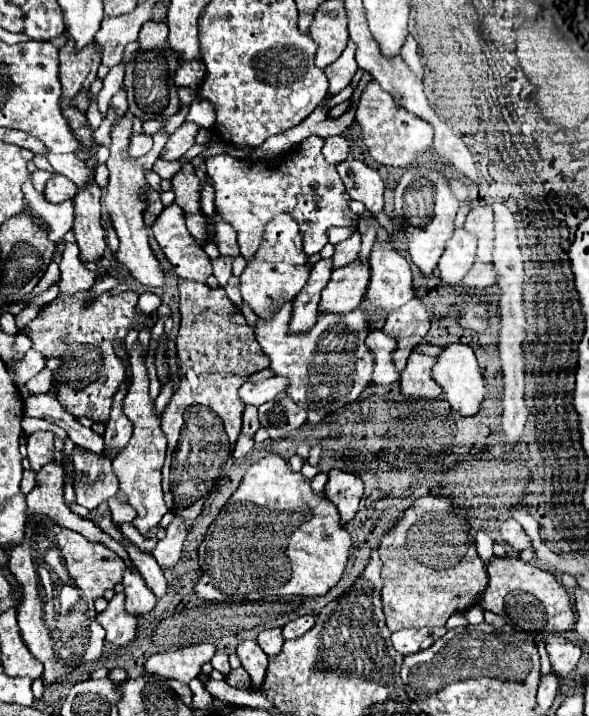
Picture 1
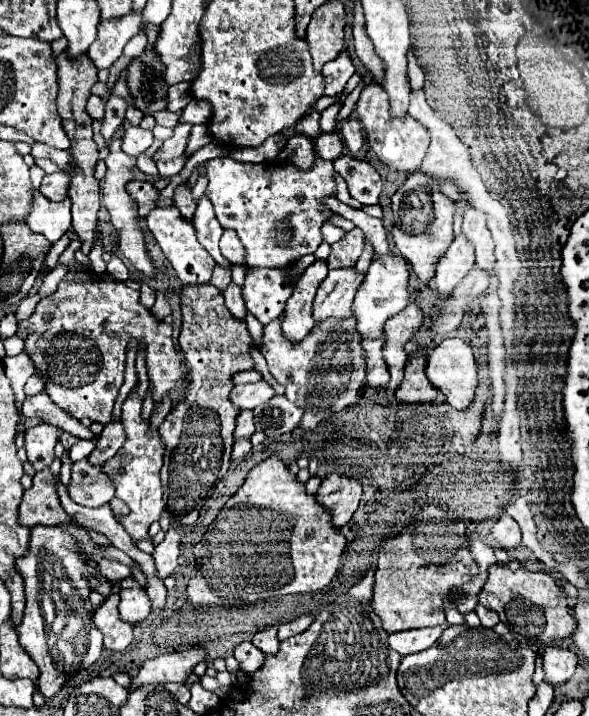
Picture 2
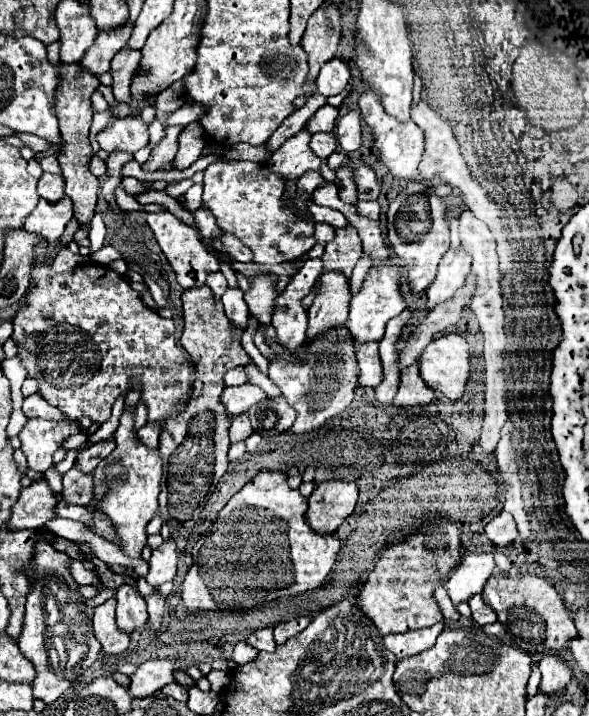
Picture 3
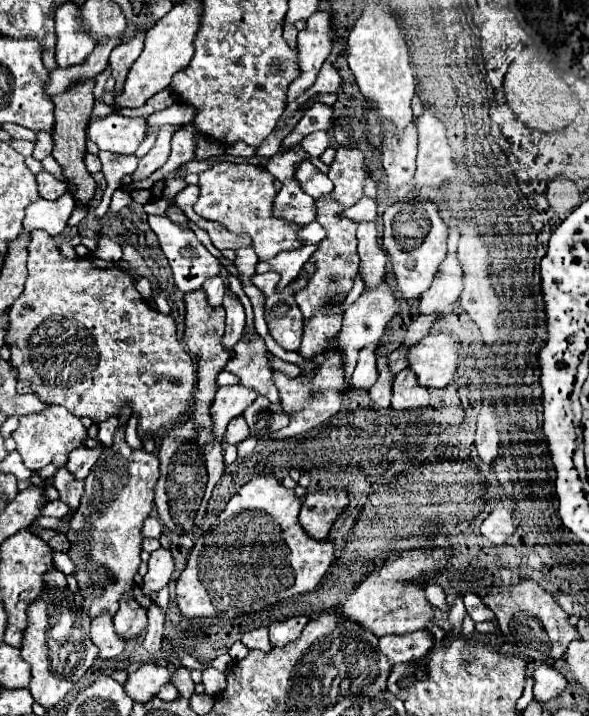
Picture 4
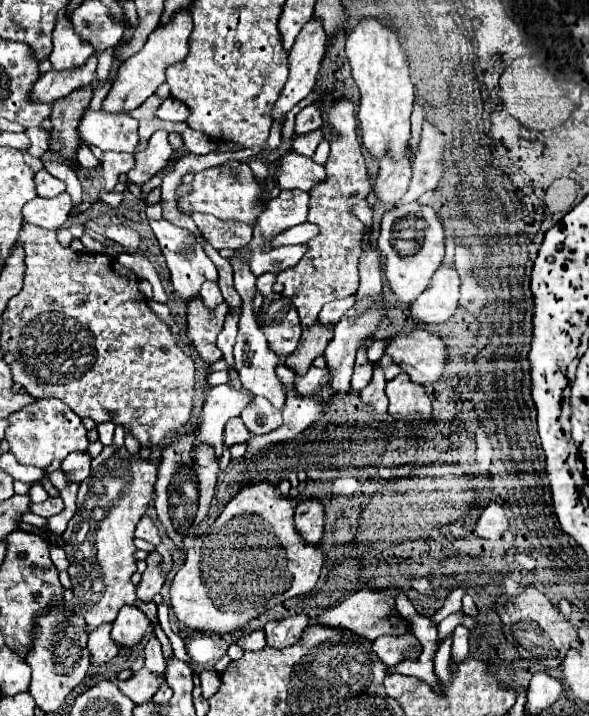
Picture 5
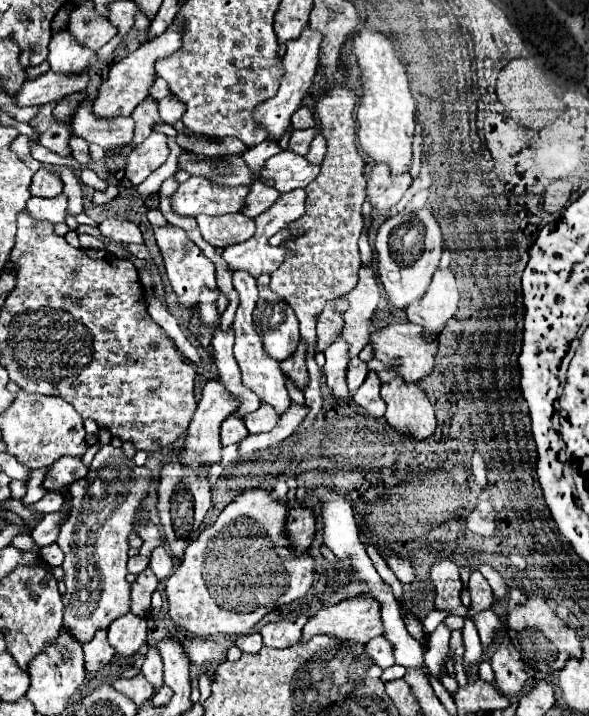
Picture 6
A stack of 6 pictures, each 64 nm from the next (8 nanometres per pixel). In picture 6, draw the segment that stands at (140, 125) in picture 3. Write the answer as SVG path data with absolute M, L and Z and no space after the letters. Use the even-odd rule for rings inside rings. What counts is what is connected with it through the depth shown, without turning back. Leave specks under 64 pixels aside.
M80 106L76 118L70 122L72 134L84 138L86 142L98 144L104 150L116 150L132 146L134 120L128 118L98 118L90 106Z

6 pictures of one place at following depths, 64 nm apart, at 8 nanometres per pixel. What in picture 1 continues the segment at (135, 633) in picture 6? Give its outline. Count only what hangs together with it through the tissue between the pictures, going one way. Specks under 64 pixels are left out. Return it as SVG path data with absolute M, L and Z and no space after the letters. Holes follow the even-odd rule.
M130 568L124 570L124 594L126 594L126 610L140 616L150 612L156 606L154 592L146 586L140 572L132 572Z

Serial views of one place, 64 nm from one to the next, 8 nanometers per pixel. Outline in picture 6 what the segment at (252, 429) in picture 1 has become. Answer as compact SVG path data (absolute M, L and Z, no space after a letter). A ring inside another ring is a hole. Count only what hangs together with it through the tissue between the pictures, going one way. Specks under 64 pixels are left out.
M230 416L228 420L224 420L224 422L222 422L222 428L220 428L222 446L236 444L236 442L244 440L246 436L248 436L248 430L246 430L244 422L242 422L238 416Z

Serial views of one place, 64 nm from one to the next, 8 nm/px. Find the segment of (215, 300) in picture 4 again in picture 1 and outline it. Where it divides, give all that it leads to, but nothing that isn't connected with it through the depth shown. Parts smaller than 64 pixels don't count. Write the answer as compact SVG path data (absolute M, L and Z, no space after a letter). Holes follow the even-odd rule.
M220 256L220 258L212 260L212 268L214 268L214 276L218 278L220 286L226 286L228 278L232 276L232 258Z

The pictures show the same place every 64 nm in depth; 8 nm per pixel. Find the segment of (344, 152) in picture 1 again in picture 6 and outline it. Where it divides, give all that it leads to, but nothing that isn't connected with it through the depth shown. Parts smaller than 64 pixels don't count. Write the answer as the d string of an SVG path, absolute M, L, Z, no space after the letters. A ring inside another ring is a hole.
M310 128L310 130L294 130L292 132L292 138L288 142L288 148L300 156L306 156L308 154L308 148L310 148L310 142L314 140L314 136L318 134L318 130Z

